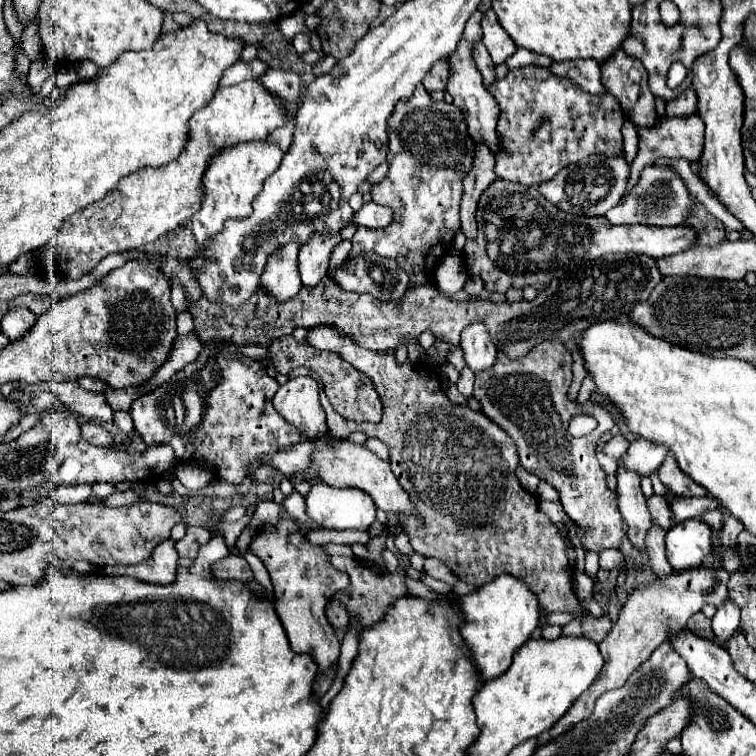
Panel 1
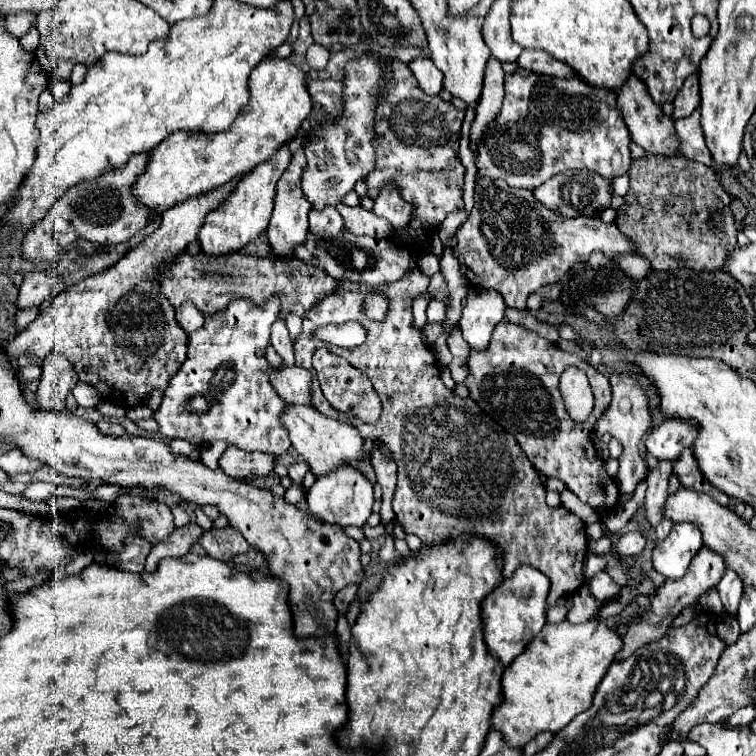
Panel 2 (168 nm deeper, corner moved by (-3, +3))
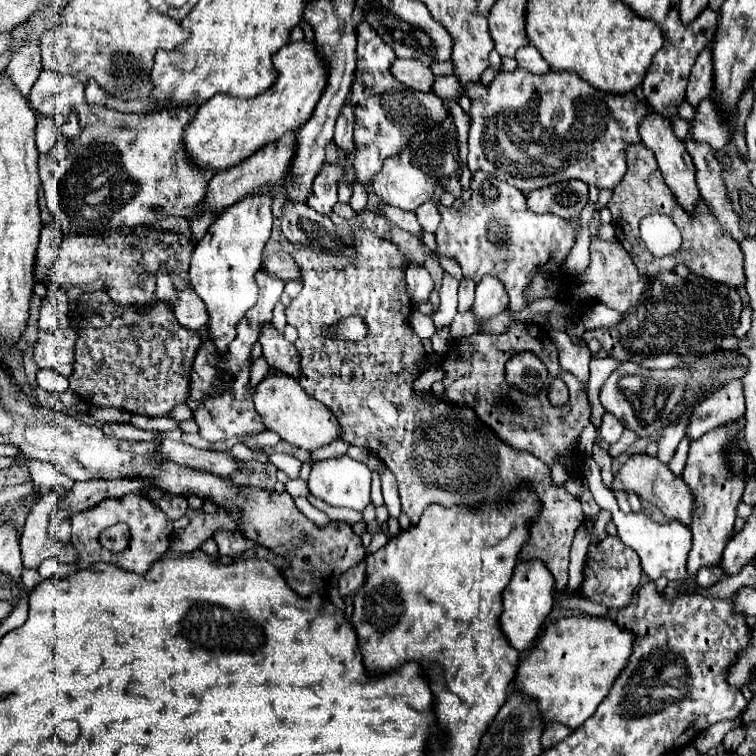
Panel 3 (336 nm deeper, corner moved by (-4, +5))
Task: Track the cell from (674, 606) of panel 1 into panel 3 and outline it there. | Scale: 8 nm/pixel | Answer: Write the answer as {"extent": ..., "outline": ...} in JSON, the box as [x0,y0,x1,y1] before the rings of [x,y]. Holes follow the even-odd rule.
{"extent":[683,422,745,578],"outline":[[[735,422],[719,426],[699,440],[693,440],[689,446],[689,458],[683,470],[683,480],[689,484],[691,492],[695,492],[695,500],[699,500],[699,516],[691,522],[693,534],[693,550],[689,552],[687,560],[687,574],[691,578],[697,576],[699,568],[703,566],[717,566],[723,560],[723,550],[727,542],[735,536],[733,522],[737,514],[737,504],[741,502],[741,494],[745,488],[743,476],[731,476],[727,468],[723,468],[723,448],[731,444],[731,440],[739,440],[741,430]]]}

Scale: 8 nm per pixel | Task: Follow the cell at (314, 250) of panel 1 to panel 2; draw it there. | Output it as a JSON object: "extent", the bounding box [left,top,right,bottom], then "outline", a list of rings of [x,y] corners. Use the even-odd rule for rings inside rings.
{"extent":[308,206,344,238],"outline":[[[326,206],[322,210],[312,208],[308,216],[310,216],[310,232],[314,232],[320,238],[338,236],[344,230],[344,220],[334,206]]]}

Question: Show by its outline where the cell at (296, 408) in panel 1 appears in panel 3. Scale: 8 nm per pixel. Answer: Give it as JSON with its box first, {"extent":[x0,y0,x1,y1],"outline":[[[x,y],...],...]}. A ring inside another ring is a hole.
{"extent":[259,324,301,380],"outline":[[[273,324],[265,326],[265,330],[259,336],[259,342],[263,346],[263,356],[271,370],[285,372],[287,376],[299,380],[299,376],[301,376],[299,352],[295,350],[295,346],[291,342],[287,342],[283,338],[283,334],[279,334],[273,328]]]}

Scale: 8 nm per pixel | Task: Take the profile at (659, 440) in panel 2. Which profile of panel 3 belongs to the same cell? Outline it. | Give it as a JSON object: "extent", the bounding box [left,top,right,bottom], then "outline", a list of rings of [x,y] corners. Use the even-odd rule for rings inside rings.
{"extent":[687,380,745,440],"outline":[[[731,380],[717,392],[709,394],[705,400],[695,404],[689,424],[687,424],[687,438],[697,440],[705,432],[727,424],[735,422],[745,414],[745,404],[743,404],[743,386],[739,380]]]}

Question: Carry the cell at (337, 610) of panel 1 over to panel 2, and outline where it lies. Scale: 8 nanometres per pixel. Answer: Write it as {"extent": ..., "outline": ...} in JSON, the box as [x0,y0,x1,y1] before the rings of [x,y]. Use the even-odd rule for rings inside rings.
{"extent":[334,584,358,612],"outline":[[[350,584],[350,586],[344,586],[336,598],[334,598],[334,606],[338,608],[338,612],[346,612],[348,606],[352,604],[352,600],[356,598],[356,592],[358,592],[358,584]]]}

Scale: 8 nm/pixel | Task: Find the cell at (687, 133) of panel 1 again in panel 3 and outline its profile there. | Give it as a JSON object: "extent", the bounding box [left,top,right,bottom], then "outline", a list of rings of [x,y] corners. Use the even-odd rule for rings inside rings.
{"extent":[689,98,731,152],"outline":[[[711,98],[701,100],[697,114],[689,124],[691,138],[695,142],[709,144],[713,152],[723,150],[731,142],[731,128],[723,128],[723,124],[719,124],[719,116],[715,116],[715,104],[711,104]]]}

